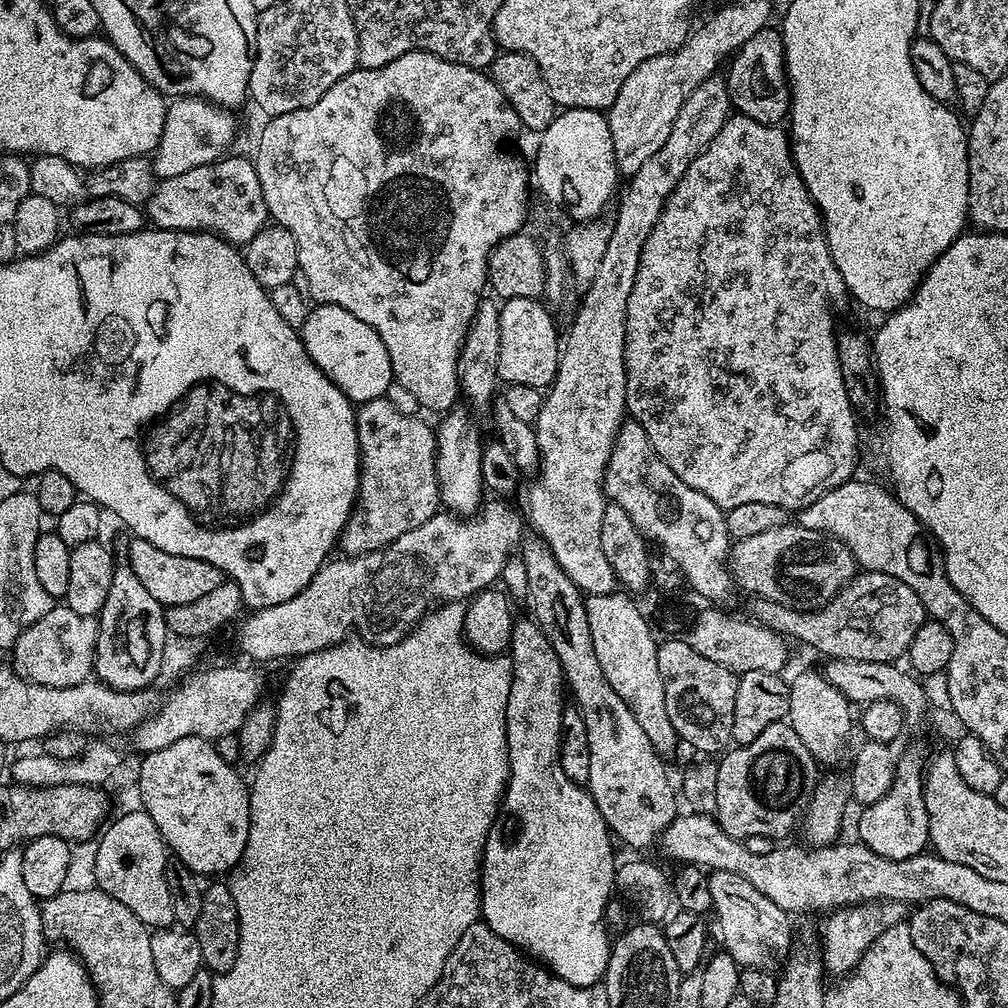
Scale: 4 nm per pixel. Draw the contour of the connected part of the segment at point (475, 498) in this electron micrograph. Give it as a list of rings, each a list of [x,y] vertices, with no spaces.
[[[452,410],[435,429],[436,433],[436,477],[440,487],[440,503],[449,513],[467,518],[481,507],[480,495],[485,495],[482,478],[482,450],[485,441],[472,432],[472,424],[464,412]]]

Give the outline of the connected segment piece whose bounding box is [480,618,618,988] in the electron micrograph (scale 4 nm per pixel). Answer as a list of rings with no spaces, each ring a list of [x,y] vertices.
[[[532,618],[527,620],[517,619],[512,625],[512,638],[510,645],[510,659],[512,662],[512,681],[510,682],[510,698],[506,698],[506,742],[508,743],[508,784],[504,788],[502,807],[496,813],[492,828],[488,831],[486,846],[484,847],[484,862],[480,869],[480,914],[483,923],[498,934],[506,942],[510,942],[527,954],[533,961],[539,962],[547,968],[552,975],[562,978],[579,988],[591,988],[599,985],[604,979],[604,971],[608,969],[608,957],[610,955],[610,936],[606,931],[604,922],[604,908],[608,901],[613,899],[614,885],[616,883],[616,871],[618,859],[612,853],[614,836],[606,822],[599,813],[587,787],[575,784],[566,776],[566,770],[562,770],[560,761],[560,731],[562,730],[562,714],[566,707],[566,683],[563,668],[559,664],[559,655],[555,653],[554,646],[548,640],[543,630],[539,628]]]

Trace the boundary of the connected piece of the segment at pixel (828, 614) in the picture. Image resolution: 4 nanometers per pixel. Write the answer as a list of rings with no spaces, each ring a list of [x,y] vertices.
[[[857,571],[851,582],[845,584],[829,604],[812,612],[799,612],[782,606],[782,602],[757,599],[755,603],[755,623],[809,644],[828,660],[879,664],[899,661],[899,656],[901,659],[907,653],[914,634],[926,622],[926,613],[918,594],[914,594],[906,582],[898,582],[898,578],[885,572]]]

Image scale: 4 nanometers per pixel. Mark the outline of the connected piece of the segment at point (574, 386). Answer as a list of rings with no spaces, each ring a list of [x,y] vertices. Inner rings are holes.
[[[713,74],[686,98],[666,142],[631,176],[627,181],[628,189],[619,193],[618,203],[615,205],[616,218],[611,221],[612,233],[606,244],[605,256],[598,263],[593,280],[583,289],[584,301],[581,302],[580,309],[568,328],[568,336],[566,332],[563,337],[556,377],[547,389],[544,405],[534,425],[540,451],[540,466],[535,477],[536,485],[528,492],[528,520],[536,527],[533,528],[535,535],[547,542],[562,570],[580,591],[588,596],[610,594],[618,588],[614,570],[610,570],[610,562],[606,562],[606,554],[602,554],[602,510],[606,503],[604,471],[612,453],[612,443],[616,440],[616,431],[626,419],[624,335],[628,321],[628,299],[630,292],[634,290],[644,243],[646,238],[650,238],[674,186],[678,186],[682,174],[690,170],[690,162],[694,162],[694,158],[698,158],[698,154],[706,146],[710,146],[710,142],[714,142],[714,134],[722,130],[731,108],[732,99],[728,97],[727,79],[723,75]]]

